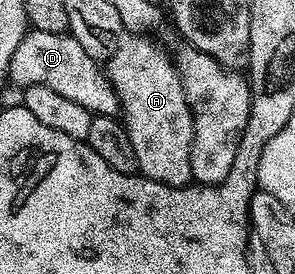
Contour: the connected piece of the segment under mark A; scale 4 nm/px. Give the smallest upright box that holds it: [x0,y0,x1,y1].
[105,34,195,188]

